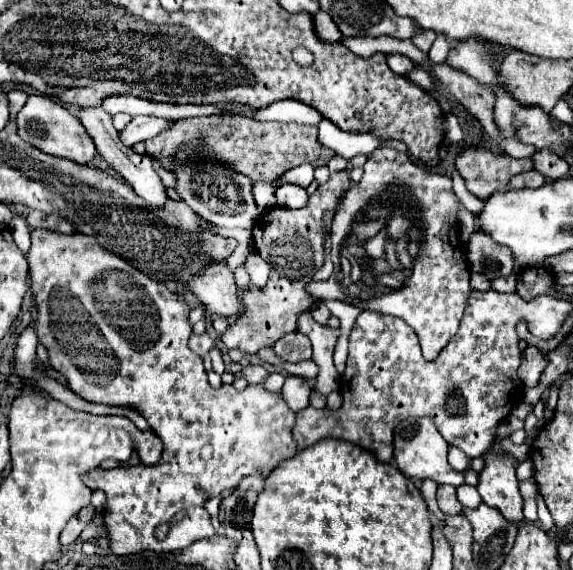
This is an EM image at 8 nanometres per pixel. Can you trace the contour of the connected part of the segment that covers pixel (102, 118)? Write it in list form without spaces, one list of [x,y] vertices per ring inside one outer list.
[[[84,107],[84,109],[80,109],[78,119],[86,127],[88,135],[94,139],[102,159],[134,189],[136,195],[140,195],[146,201],[146,207],[148,209],[162,209],[168,201],[168,193],[166,193],[166,187],[160,181],[160,175],[152,167],[152,159],[148,155],[138,155],[132,147],[128,147],[120,141],[118,131],[112,125],[112,117],[102,107]]]

